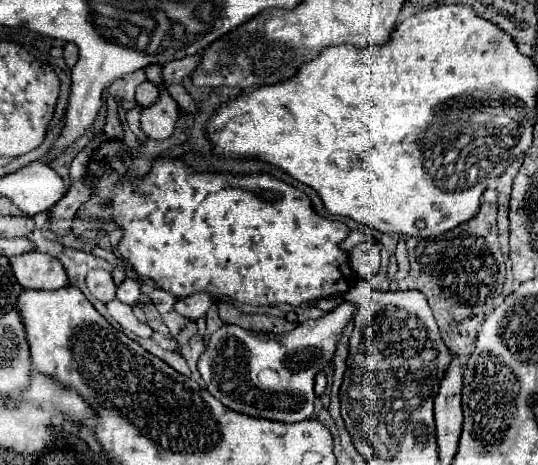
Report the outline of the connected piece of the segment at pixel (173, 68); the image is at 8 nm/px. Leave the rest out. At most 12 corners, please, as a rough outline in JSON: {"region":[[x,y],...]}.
{"region":[[186,56],[162,68],[164,82],[182,82],[202,58]]}

